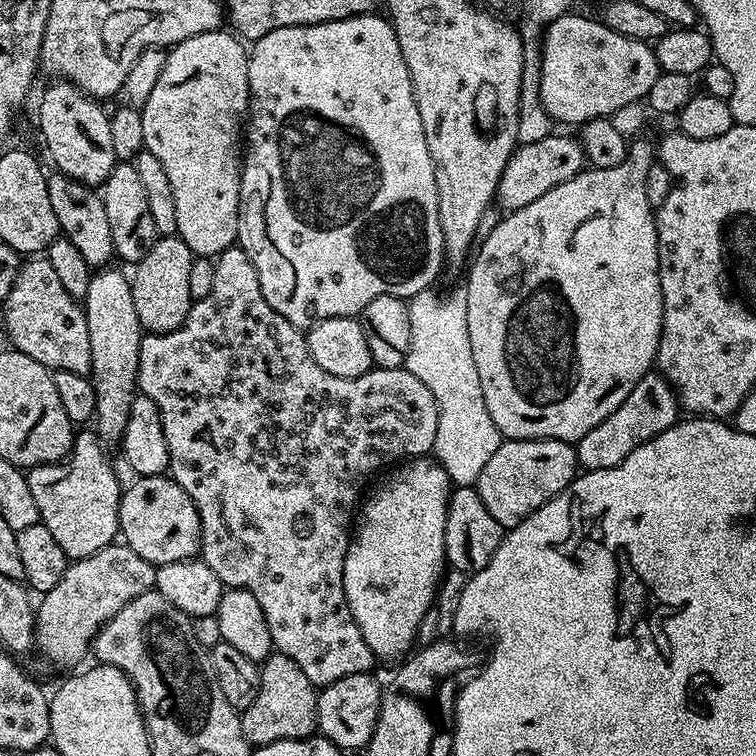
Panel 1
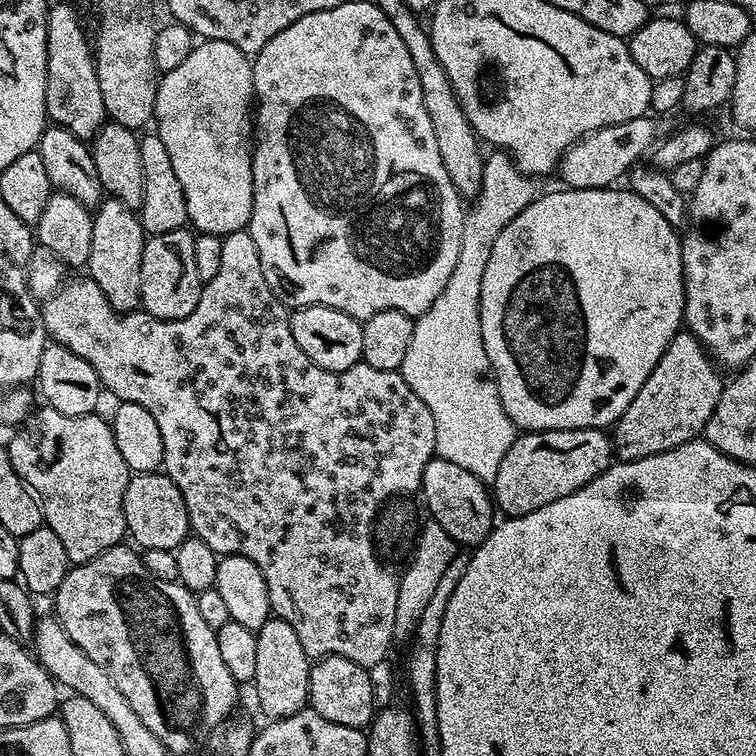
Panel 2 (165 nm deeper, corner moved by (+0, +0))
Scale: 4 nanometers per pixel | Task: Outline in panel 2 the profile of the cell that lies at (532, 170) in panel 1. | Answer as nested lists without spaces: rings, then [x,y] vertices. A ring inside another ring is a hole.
[[[651,115],[630,118],[630,122],[618,122],[583,136],[577,144],[571,144],[558,165],[558,177],[564,188],[610,188],[623,181],[637,164],[651,153],[657,143],[656,124]]]

